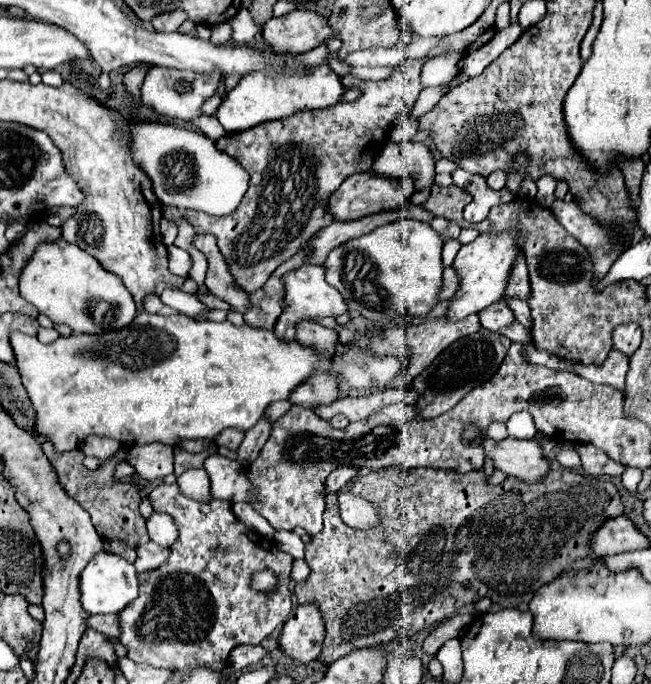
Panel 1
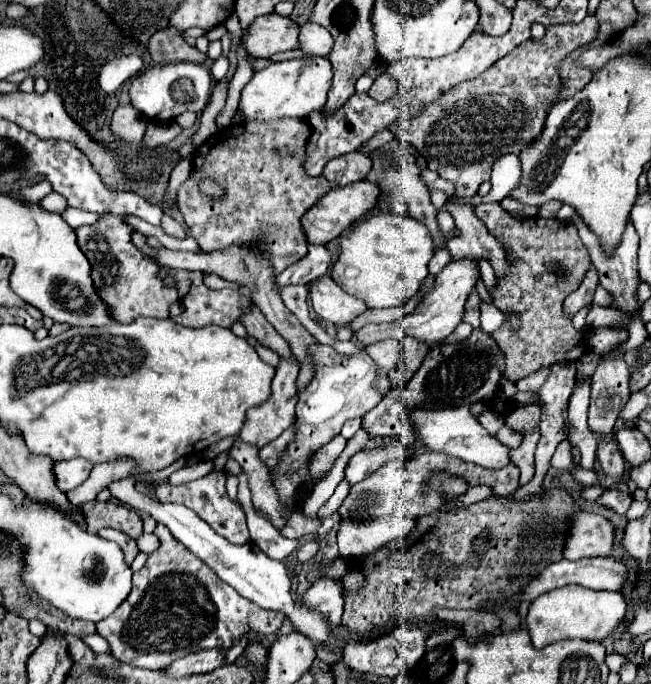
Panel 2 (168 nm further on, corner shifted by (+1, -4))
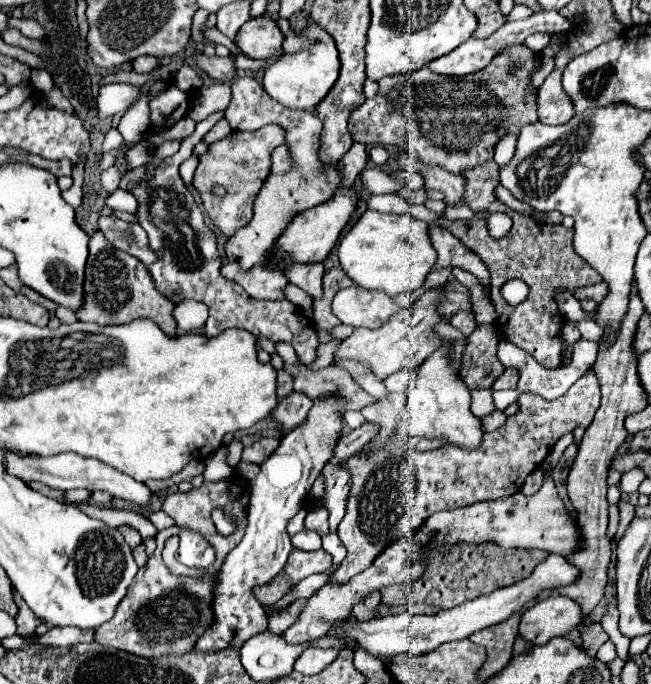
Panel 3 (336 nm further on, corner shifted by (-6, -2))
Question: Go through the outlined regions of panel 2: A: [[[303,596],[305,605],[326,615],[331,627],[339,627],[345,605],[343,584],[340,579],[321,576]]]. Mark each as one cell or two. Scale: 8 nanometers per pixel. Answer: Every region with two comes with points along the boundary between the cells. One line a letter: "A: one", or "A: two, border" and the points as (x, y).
A: one

